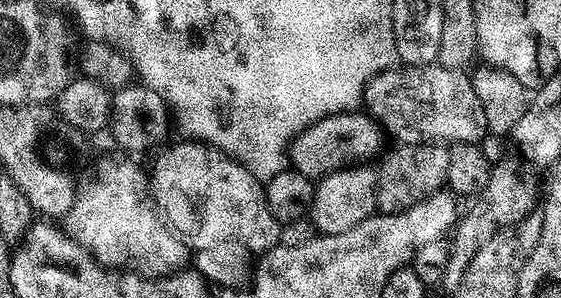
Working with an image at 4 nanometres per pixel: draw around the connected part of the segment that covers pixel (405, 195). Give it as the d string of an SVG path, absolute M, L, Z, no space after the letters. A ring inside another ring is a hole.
M422 144L420 146L394 145L389 155L380 159L381 167L376 167L373 183L373 205L376 213L398 214L424 198L430 198L445 186L447 176L448 149L441 144Z

